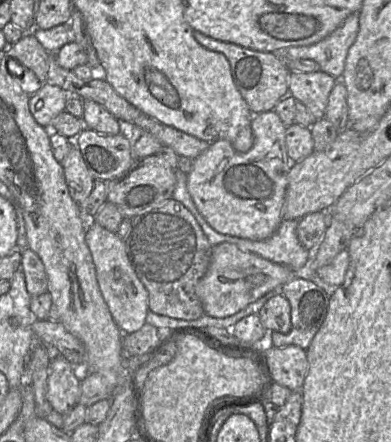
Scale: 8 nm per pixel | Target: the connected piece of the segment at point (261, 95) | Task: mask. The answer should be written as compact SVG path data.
M193 32L203 47L222 53L229 61L234 83L253 114L275 109L277 103L289 94L290 70L279 53L262 52L240 45L212 39L201 32Z

